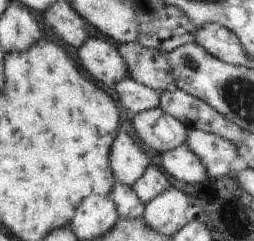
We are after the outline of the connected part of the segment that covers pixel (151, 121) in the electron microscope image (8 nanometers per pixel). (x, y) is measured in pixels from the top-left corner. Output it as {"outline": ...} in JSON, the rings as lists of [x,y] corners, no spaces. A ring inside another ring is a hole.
{"outline":[[[152,108],[132,116],[132,127],[144,146],[167,152],[185,144],[188,129],[174,116]]]}

